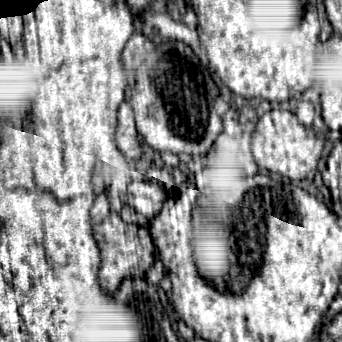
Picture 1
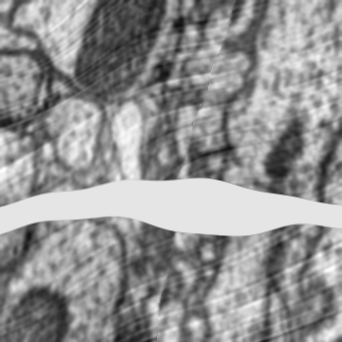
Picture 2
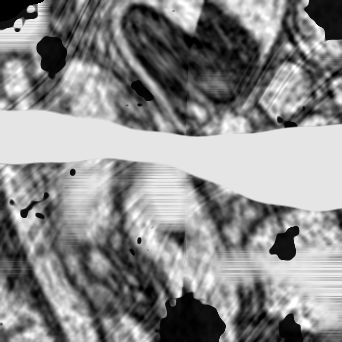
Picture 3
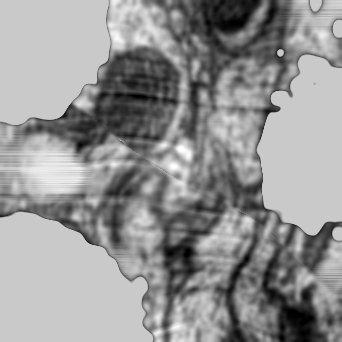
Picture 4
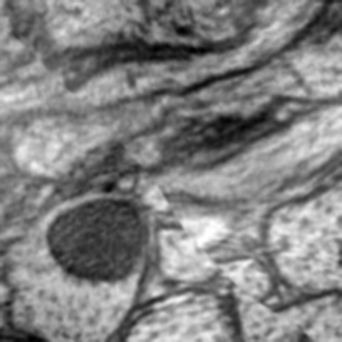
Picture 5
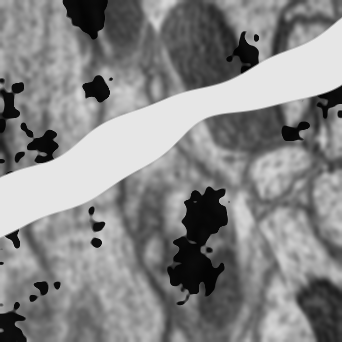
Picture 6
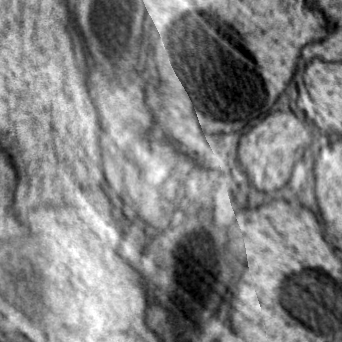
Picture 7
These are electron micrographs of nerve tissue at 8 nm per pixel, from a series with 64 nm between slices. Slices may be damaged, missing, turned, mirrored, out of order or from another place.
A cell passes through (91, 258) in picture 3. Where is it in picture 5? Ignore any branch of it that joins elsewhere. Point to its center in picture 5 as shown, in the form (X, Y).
(169, 132)

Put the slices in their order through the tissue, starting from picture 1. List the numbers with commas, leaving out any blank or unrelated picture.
1, 7, 6, 2, 4, 5, 3

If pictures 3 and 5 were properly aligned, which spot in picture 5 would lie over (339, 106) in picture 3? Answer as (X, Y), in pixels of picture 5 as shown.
(298, 305)

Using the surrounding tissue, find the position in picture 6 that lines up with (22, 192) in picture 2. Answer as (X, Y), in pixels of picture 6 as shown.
(321, 209)

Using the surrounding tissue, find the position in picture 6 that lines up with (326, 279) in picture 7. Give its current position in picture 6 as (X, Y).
(338, 300)

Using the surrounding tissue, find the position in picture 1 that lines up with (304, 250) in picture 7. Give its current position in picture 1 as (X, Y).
(291, 49)

